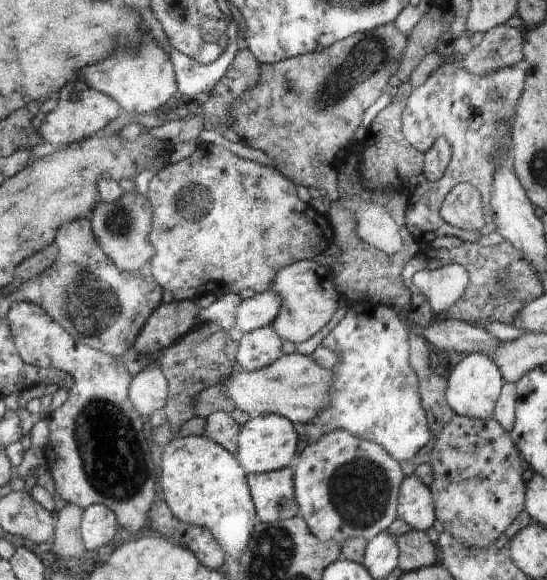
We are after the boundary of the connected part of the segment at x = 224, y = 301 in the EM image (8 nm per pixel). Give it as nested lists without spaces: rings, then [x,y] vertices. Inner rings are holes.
[[[225,293],[217,296],[217,300],[210,306],[200,309],[200,322],[217,323],[224,331],[236,326],[238,308],[244,300],[235,293]]]

